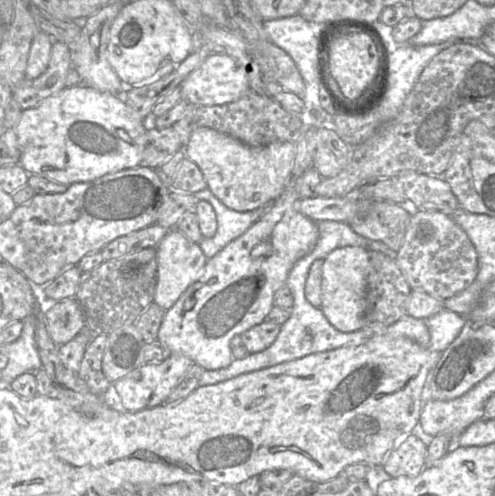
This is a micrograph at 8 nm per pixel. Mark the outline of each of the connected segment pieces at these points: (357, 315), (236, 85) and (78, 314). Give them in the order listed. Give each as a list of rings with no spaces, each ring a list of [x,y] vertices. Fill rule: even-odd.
[[[360,246],[336,248],[323,259],[320,309],[337,330],[350,333],[366,326],[367,283],[371,269],[369,250]]]
[[[211,54],[179,85],[182,100],[198,106],[216,106],[240,99],[249,90],[245,69],[227,54]]]
[[[74,297],[51,305],[43,318],[49,335],[57,345],[69,342],[85,327],[83,311]]]

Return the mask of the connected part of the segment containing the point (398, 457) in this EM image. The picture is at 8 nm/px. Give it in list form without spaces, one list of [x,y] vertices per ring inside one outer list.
[[[413,434],[403,435],[384,459],[384,469],[392,477],[416,476],[426,467],[427,446]]]

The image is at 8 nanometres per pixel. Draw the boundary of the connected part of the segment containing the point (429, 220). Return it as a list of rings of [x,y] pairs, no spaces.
[[[412,210],[403,244],[394,254],[411,290],[419,290],[441,300],[469,287],[478,274],[478,255],[466,232],[452,215],[440,211]]]

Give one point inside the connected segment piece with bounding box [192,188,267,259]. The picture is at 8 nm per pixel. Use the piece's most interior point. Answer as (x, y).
(231, 224)

